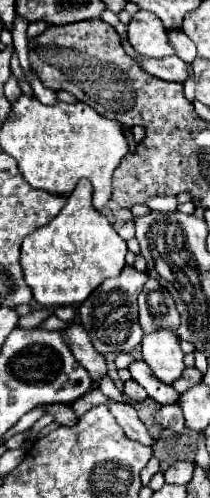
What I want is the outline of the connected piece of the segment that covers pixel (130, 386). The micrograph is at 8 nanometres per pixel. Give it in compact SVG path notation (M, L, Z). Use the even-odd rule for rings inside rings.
M133 379L125 381L123 393L125 393L129 399L133 399L133 401L143 401L143 399L147 399L147 391L145 391L137 381L133 381Z

